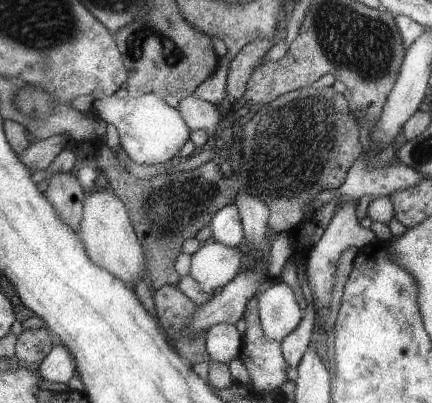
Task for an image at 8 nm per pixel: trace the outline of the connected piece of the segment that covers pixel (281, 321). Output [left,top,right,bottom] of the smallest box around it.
[256,281,304,341]

